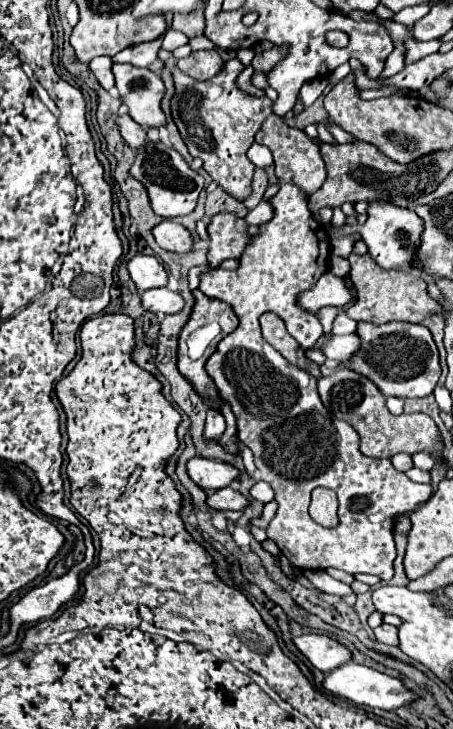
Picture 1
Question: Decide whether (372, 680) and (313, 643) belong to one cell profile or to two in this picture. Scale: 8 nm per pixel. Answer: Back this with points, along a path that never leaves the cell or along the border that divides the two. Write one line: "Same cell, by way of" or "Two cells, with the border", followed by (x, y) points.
Two cells, with the border (325, 674), (329, 673), (329, 671), (332, 671), (333, 669), (336, 669), (337, 667), (339, 667), (339, 665), (343, 665), (343, 663), (350, 662)

